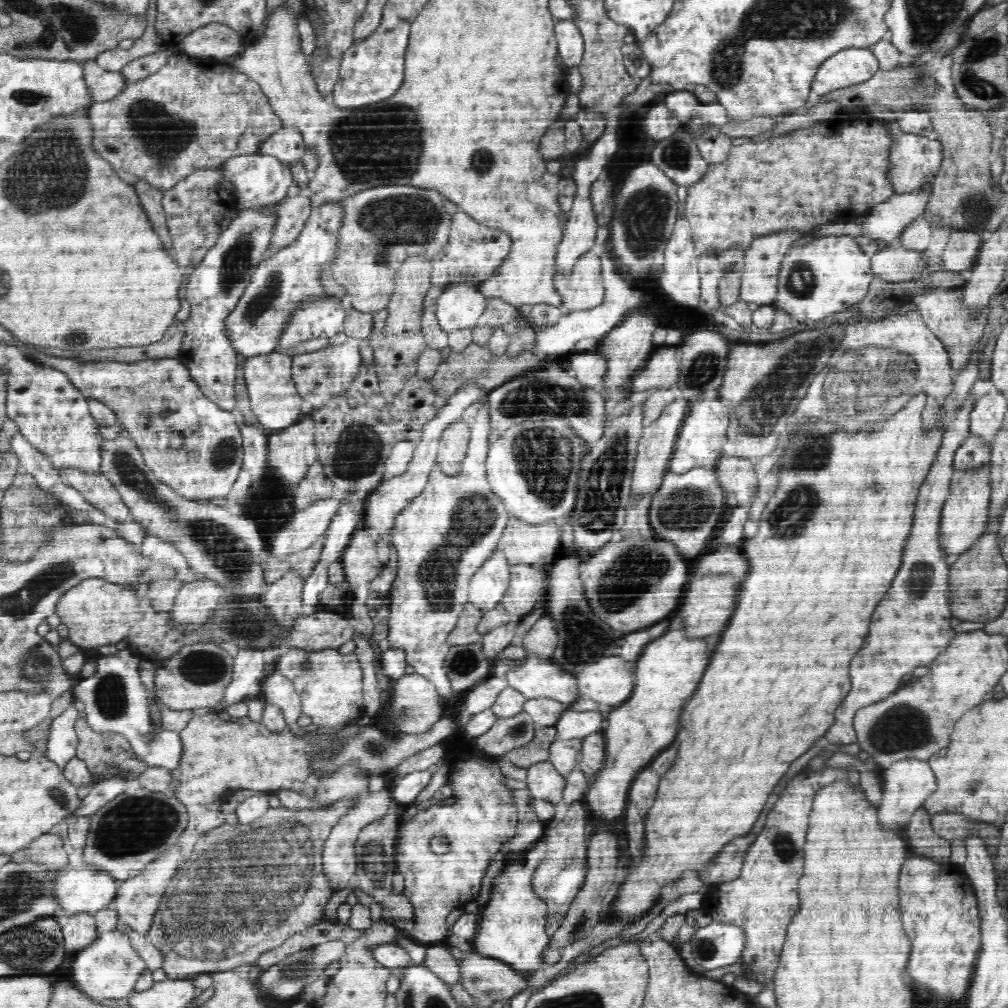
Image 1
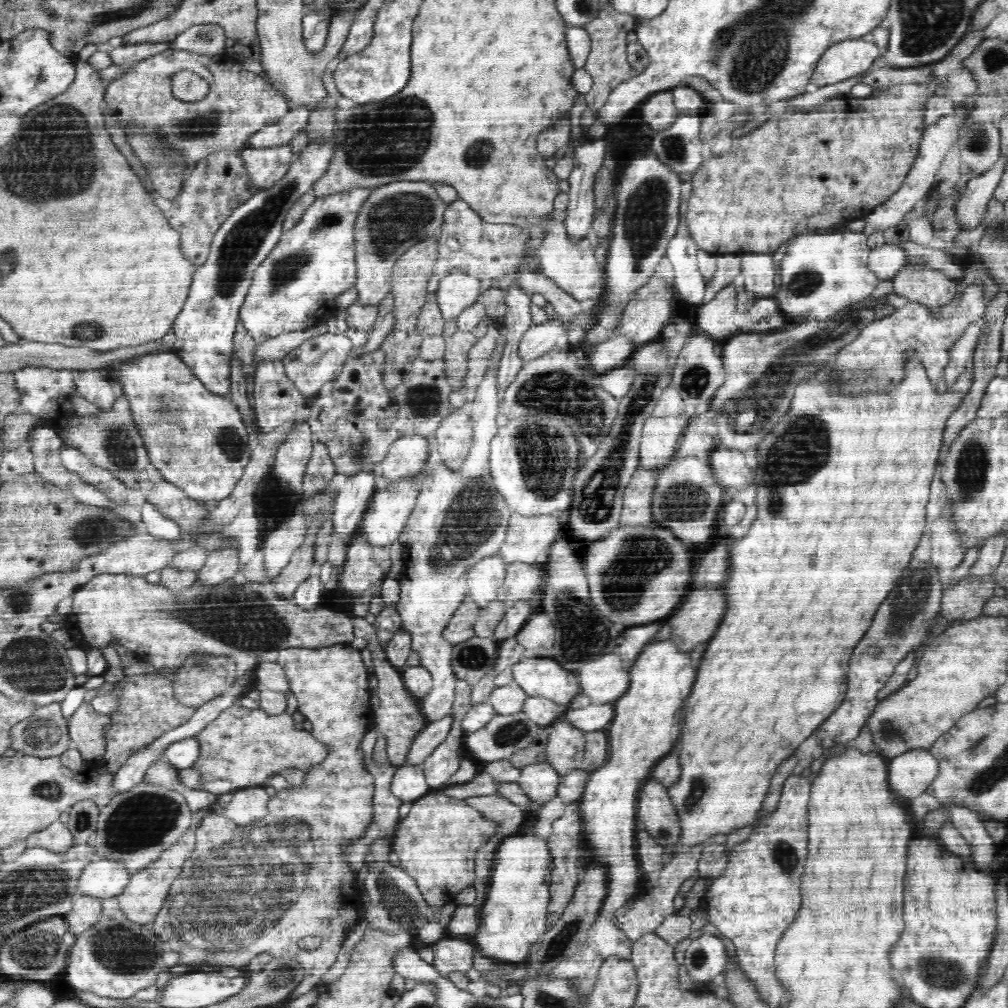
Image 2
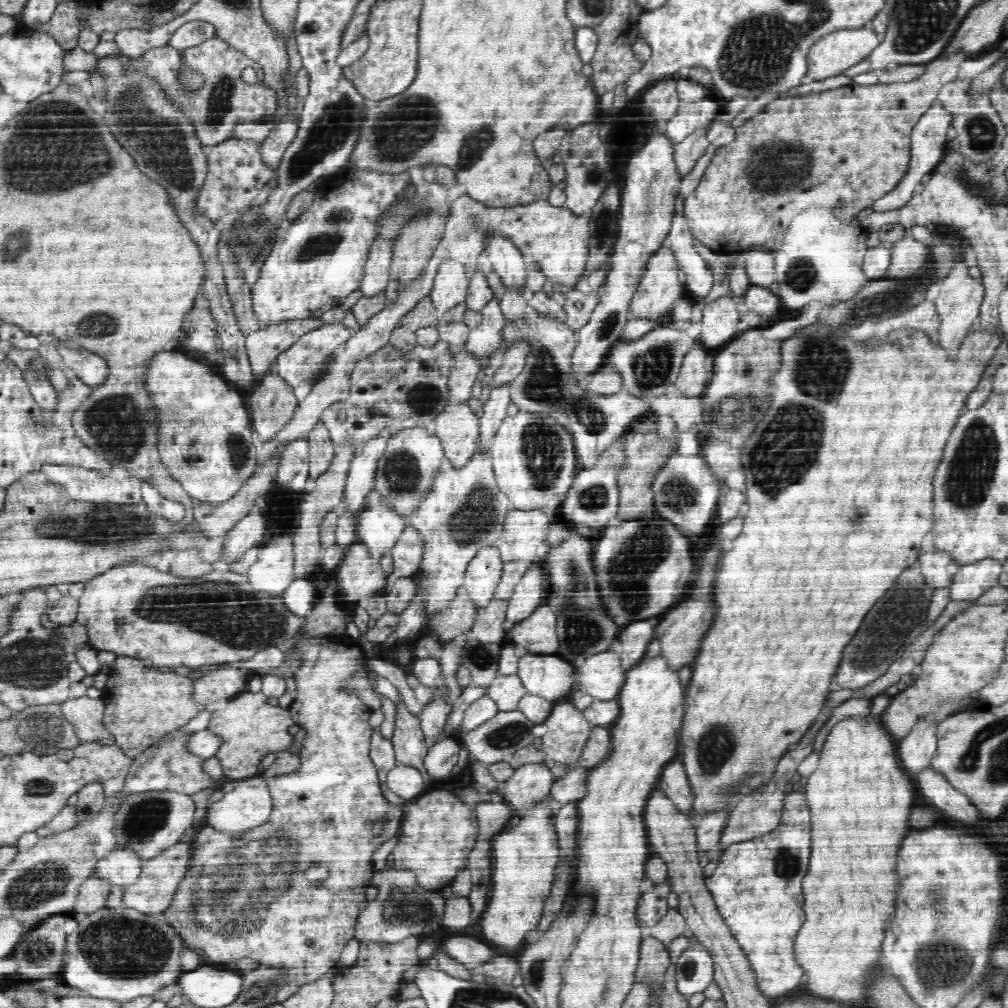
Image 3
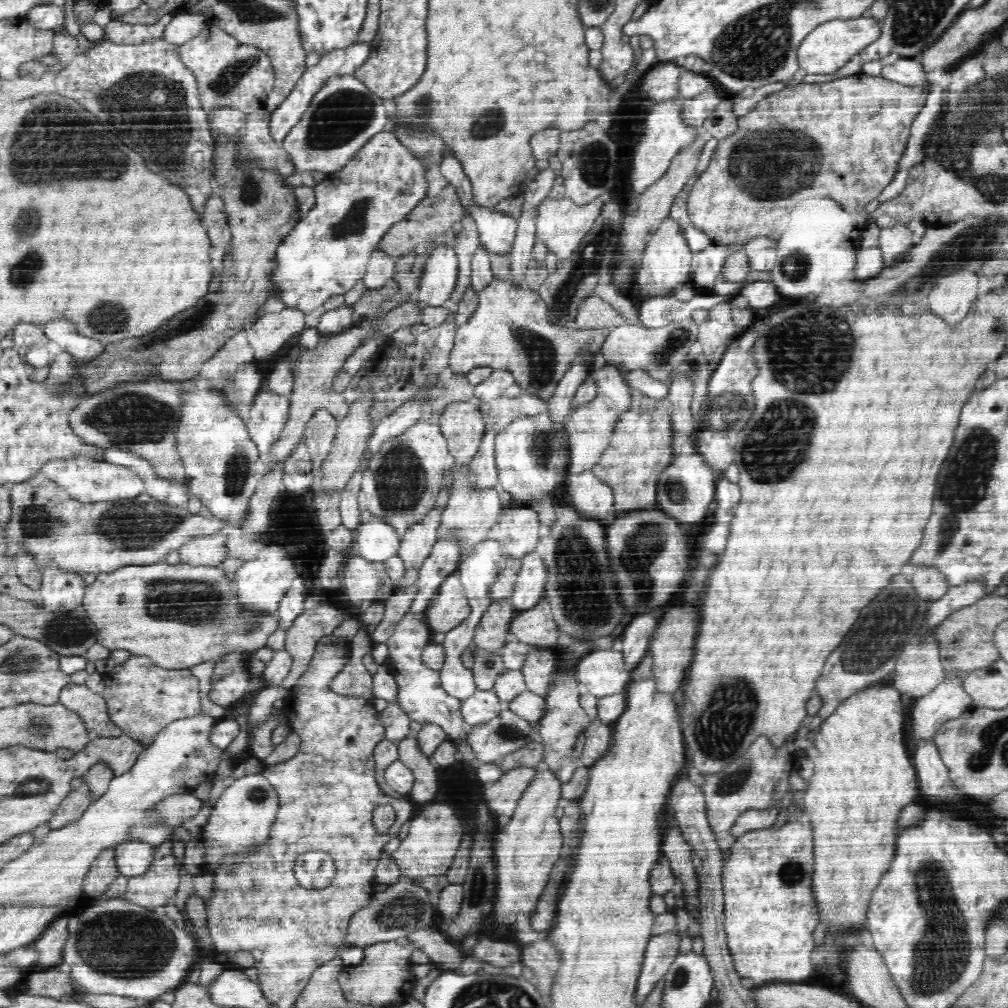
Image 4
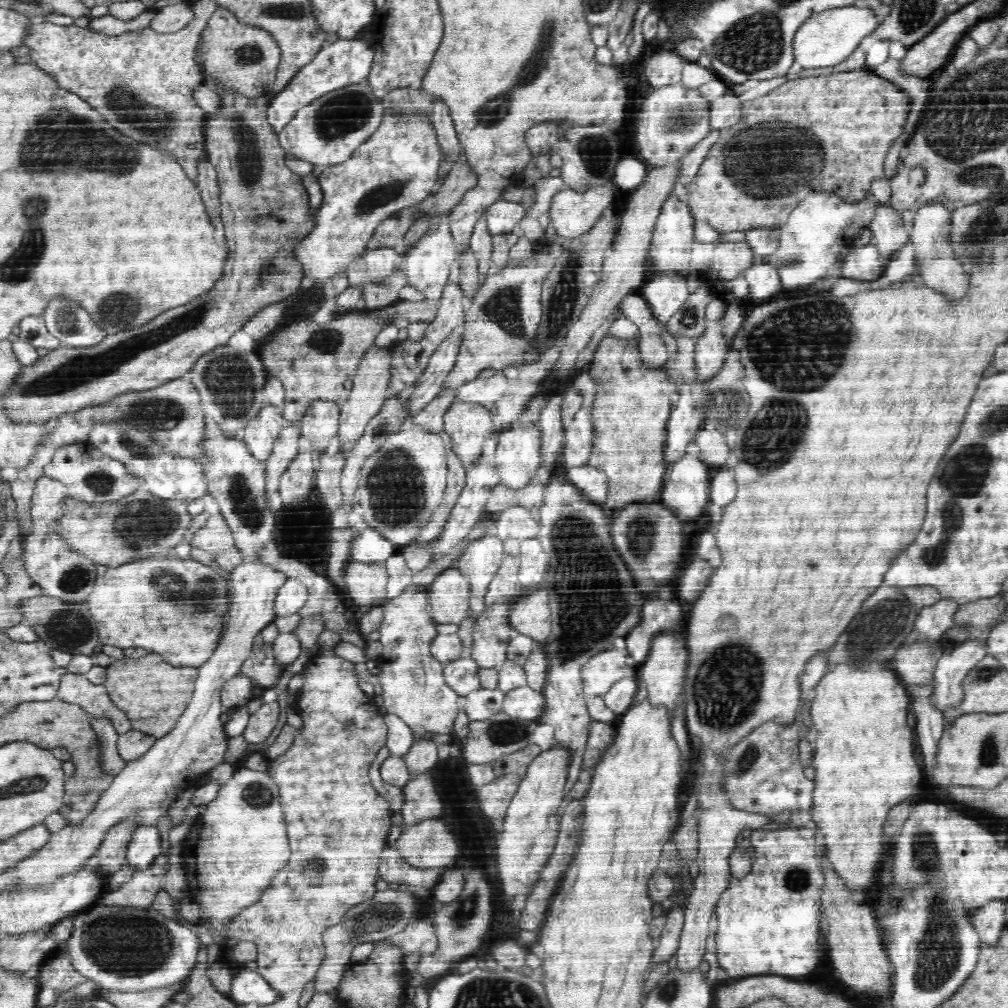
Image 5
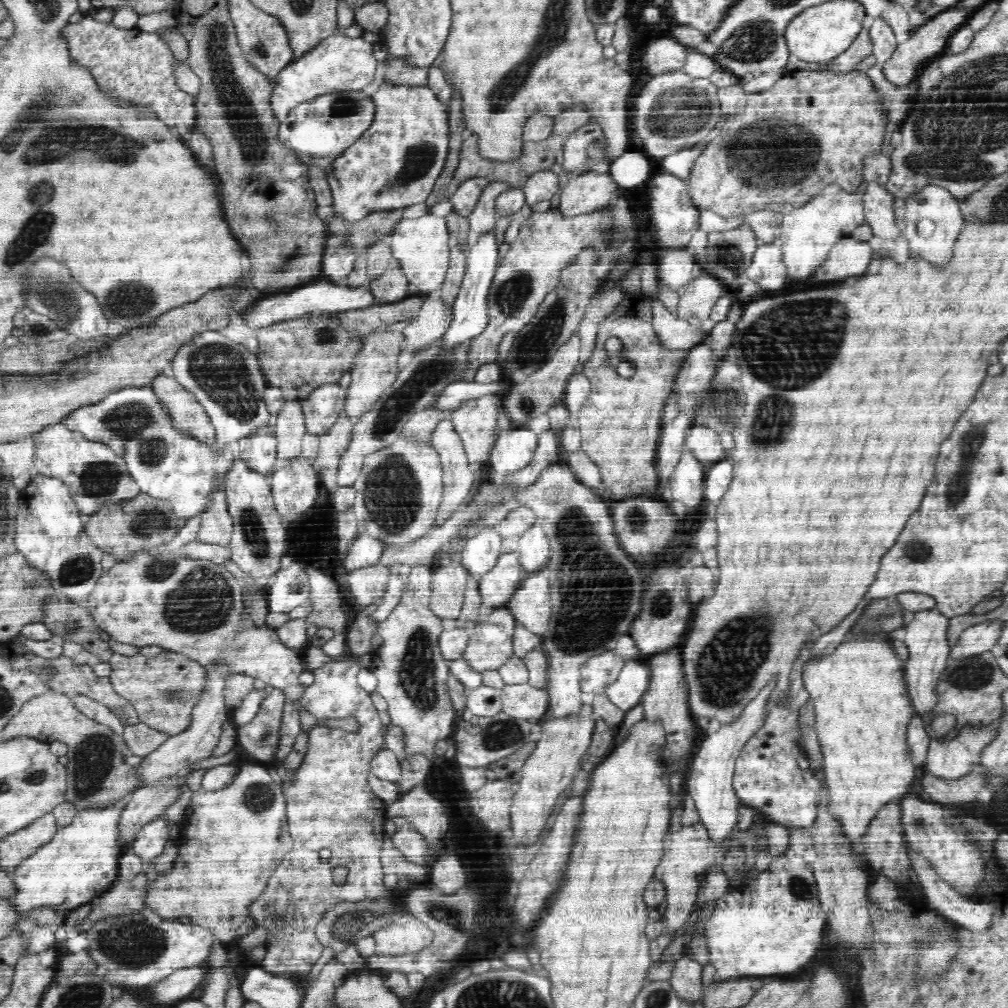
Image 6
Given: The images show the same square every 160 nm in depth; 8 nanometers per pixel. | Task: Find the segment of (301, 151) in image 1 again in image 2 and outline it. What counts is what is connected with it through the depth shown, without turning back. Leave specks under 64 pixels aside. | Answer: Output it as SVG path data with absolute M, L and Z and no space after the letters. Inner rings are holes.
M307 106L290 108L288 114L279 122L267 125L249 140L249 145L255 148L273 148L290 144L298 132L304 130L309 122L309 110Z

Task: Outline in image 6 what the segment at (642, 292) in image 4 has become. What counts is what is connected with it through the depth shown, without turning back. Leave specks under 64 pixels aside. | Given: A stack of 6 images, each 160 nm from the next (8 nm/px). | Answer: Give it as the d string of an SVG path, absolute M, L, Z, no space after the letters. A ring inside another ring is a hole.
M655 169L646 185L650 190L652 188L652 198L646 198L646 207L649 212L649 222L656 226L658 236L658 245L666 248L686 248L692 235L699 228L700 210L691 199L687 191L688 184L672 174L663 172L661 169Z

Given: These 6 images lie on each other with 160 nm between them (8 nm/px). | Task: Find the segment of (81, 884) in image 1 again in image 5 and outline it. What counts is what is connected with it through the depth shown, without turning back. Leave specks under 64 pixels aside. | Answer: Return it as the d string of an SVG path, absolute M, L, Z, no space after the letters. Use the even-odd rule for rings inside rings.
M155 825L139 826L127 848L126 860L134 870L147 869L162 852L162 839Z

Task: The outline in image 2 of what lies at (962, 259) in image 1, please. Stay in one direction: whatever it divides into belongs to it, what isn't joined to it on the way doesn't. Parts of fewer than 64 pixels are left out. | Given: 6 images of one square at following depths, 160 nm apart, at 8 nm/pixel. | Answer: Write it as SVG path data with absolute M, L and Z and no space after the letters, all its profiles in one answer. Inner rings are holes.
M1001 156L1001 160L990 170L968 180L966 189L958 199L958 208L955 212L962 231L970 232L980 224L982 216L986 214L988 200L998 188L1005 166L1006 157Z

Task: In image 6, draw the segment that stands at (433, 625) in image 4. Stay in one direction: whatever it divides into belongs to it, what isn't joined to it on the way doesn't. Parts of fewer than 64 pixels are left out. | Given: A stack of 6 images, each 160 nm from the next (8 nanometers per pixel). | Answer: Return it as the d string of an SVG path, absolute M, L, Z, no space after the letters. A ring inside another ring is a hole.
M459 559L452 560L433 570L430 581L431 602L429 605L432 613L441 619L461 617L468 574L469 572Z

